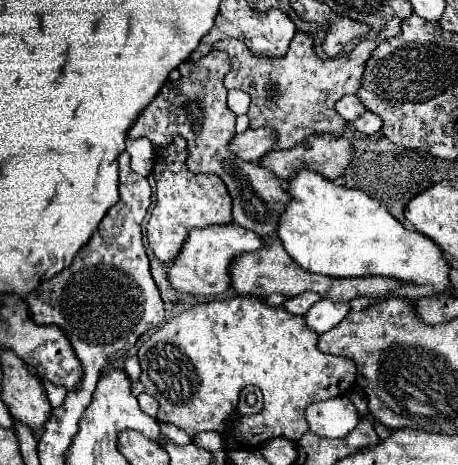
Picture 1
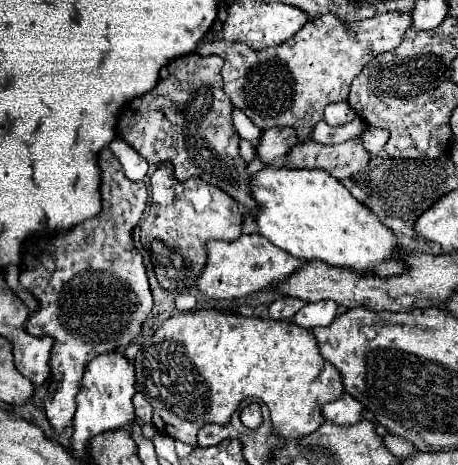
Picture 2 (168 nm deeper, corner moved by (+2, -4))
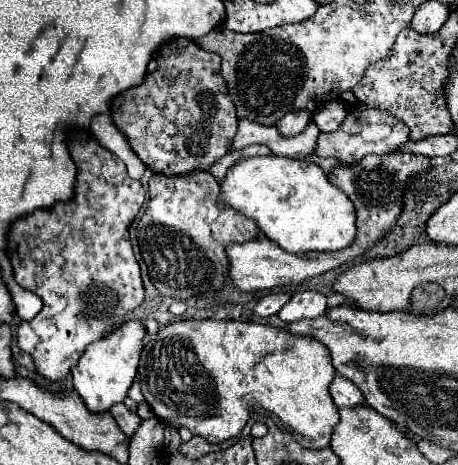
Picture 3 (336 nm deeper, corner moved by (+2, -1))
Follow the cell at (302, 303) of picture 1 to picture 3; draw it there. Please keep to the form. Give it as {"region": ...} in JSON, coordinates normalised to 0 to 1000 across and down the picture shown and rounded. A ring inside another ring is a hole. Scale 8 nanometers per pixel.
{"region":[[[587,630],[579,634],[561,656],[557,656],[557,677],[566,682],[587,682],[609,673],[609,665],[622,656],[622,647],[631,647],[635,634],[631,630]]]}

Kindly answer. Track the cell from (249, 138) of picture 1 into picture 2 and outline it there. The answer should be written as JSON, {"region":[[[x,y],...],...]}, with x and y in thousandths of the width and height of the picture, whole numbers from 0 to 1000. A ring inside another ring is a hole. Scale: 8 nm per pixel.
{"region":[[[592,275],[570,288],[570,301],[561,310],[561,335],[579,353],[592,344],[627,331],[648,310],[648,288],[640,275]]]}

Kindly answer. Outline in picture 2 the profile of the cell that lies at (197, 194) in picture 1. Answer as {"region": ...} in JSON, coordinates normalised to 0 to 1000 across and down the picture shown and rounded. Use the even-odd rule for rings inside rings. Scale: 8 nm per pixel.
{"region":[[[356,353],[330,374],[330,409],[334,439],[308,477],[308,525],[330,551],[343,606],[386,632],[430,611],[452,559],[452,516],[517,516],[526,508],[531,465],[517,434],[483,404],[439,383],[386,391],[369,353]]]}

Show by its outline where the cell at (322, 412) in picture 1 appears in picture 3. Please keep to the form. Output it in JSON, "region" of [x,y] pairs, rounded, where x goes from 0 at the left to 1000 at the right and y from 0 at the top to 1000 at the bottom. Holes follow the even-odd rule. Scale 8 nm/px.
{"region":[[[736,806],[731,819],[723,824],[723,854],[731,875],[779,875],[797,867],[793,845],[762,815],[745,806]]]}

